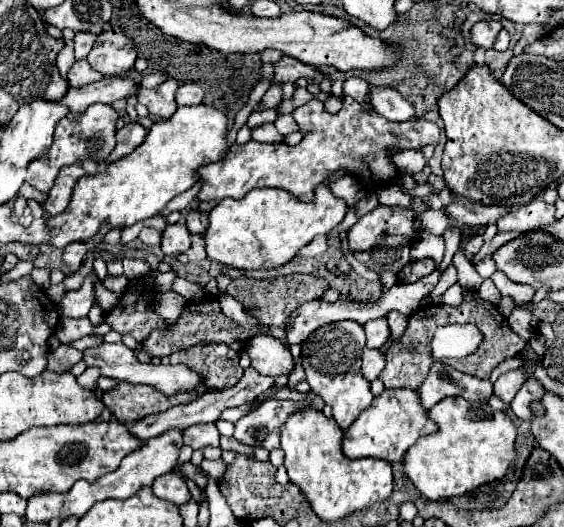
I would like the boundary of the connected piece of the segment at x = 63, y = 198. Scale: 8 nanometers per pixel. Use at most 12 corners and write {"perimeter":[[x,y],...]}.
{"perimeter":[[98,161],[62,167],[48,193],[44,211],[62,213],[76,181],[98,173]]}

